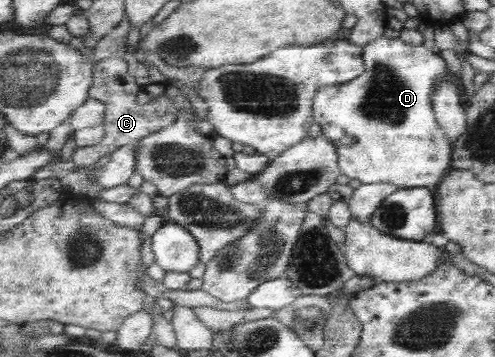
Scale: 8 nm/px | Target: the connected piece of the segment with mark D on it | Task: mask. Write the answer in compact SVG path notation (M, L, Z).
M380 35L380 37L376 38L374 41L368 42L363 47L362 53L365 67L364 73L361 73L358 77L354 77L354 79L348 81L348 83L336 83L336 85L320 87L320 89L316 91L316 95L314 95L314 100L312 101L313 120L320 125L321 133L328 137L328 140L332 141L332 144L336 146L340 173L346 175L346 177L350 177L350 179L358 179L358 181L364 185L390 183L396 186L396 189L428 188L432 190L432 192L435 192L437 185L444 179L446 173L452 169L452 144L450 144L448 138L444 136L444 132L435 118L431 102L433 89L437 86L442 76L448 75L446 62L438 55L437 50L427 48L423 45L408 45L407 42L402 41L399 37L389 38L384 35Z

